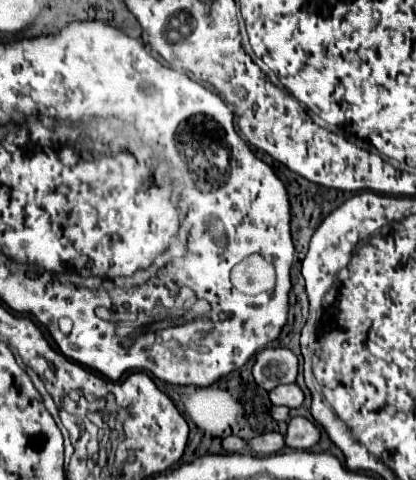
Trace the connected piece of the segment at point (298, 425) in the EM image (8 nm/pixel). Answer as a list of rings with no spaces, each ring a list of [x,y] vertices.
[[[295,417],[287,423],[287,433],[285,433],[285,445],[291,449],[309,449],[317,445],[319,441],[319,427],[305,419],[305,417]]]

